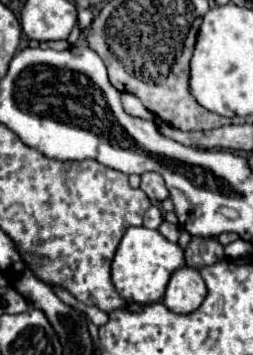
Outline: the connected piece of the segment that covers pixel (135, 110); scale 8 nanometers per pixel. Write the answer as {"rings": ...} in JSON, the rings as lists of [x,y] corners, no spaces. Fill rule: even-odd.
{"rings":[[[123,93],[123,95],[121,95],[121,101],[123,101],[123,109],[125,109],[129,115],[139,117],[139,119],[155,121],[155,115],[153,115],[151,111],[147,111],[147,109],[143,107],[143,103],[141,103],[135,95],[131,95],[131,93]]]}

